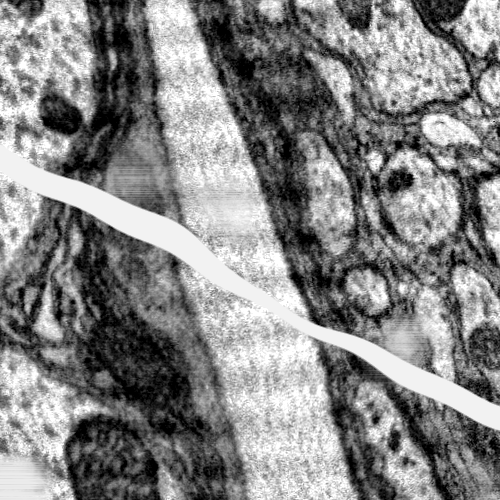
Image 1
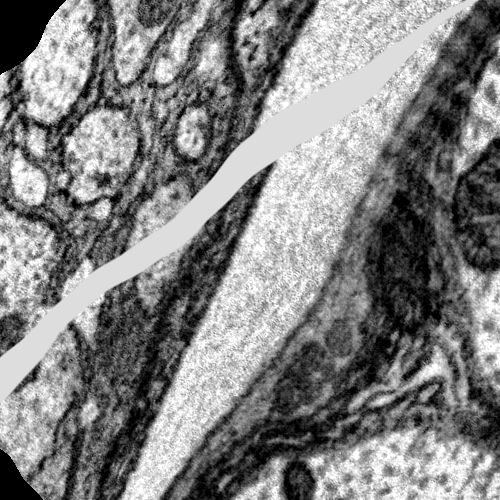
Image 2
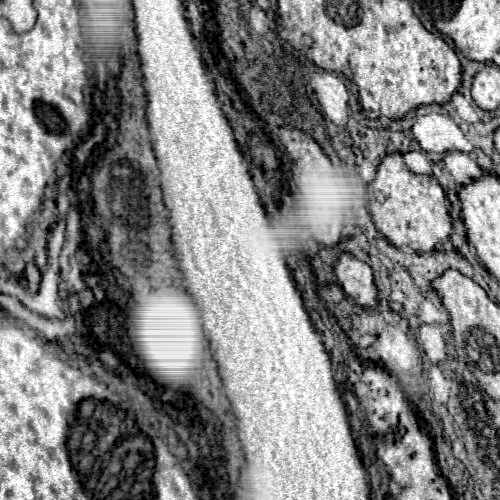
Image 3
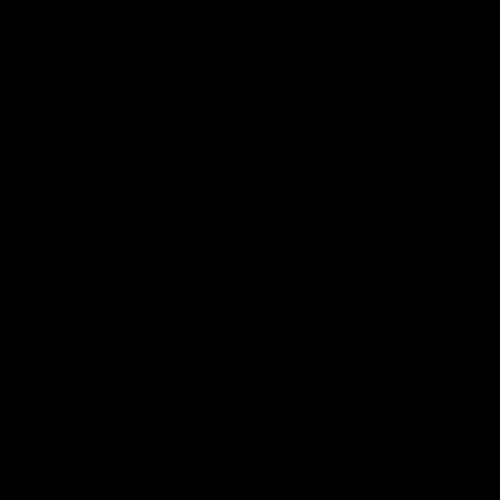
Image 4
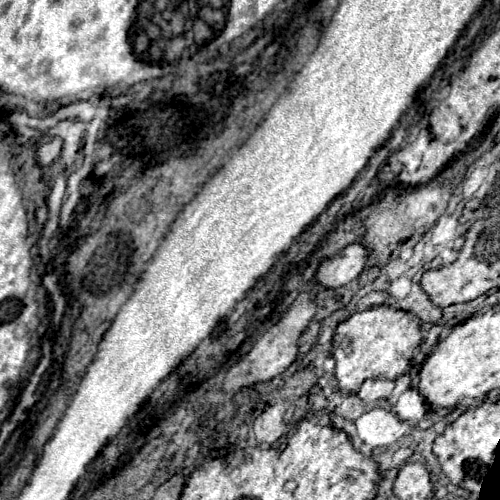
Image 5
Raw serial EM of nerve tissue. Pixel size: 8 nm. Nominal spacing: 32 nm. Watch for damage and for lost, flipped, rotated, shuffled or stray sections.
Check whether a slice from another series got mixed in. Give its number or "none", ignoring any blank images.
none

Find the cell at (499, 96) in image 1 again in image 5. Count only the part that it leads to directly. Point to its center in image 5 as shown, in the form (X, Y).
(413, 486)

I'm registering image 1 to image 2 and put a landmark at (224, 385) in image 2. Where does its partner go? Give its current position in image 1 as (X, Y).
(182, 127)

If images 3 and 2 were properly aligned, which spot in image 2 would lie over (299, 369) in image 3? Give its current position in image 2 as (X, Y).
(311, 146)

